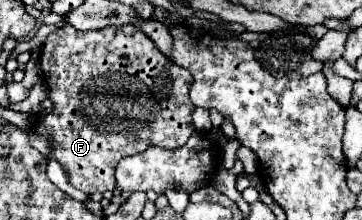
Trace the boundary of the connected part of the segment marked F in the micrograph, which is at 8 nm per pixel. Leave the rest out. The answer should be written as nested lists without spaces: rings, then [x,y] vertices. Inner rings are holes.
[[[70,24],[57,28],[40,50],[40,68],[50,88],[54,110],[48,116],[36,116],[34,132],[50,142],[52,150],[46,158],[58,160],[68,170],[70,184],[88,196],[116,188],[114,170],[124,156],[140,154],[148,146],[166,150],[180,148],[196,130],[192,124],[194,104],[188,96],[190,72],[174,66],[174,62],[170,62],[134,24],[88,31],[76,30]]]

